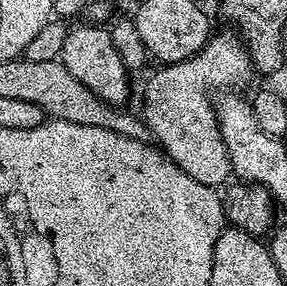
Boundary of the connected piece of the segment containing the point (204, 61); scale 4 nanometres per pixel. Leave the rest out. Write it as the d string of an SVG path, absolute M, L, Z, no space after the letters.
M226 29L223 35L211 34L200 53L157 69L159 71L147 81L142 91L140 108L153 142L167 159L184 169L192 181L200 181L200 185L215 189L221 188L227 182L225 179L231 178L232 168L228 149L224 149L224 141L220 137L210 90L217 83L222 89L242 89L250 78L255 78L254 64L246 44L233 30Z

